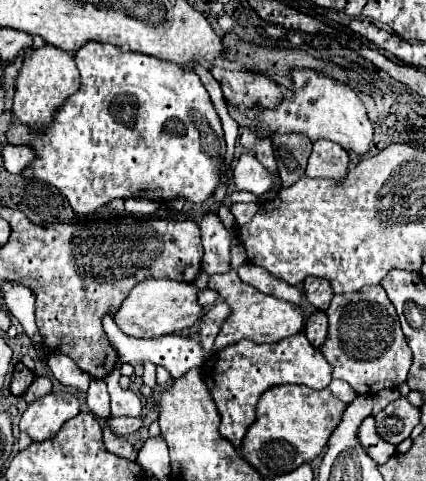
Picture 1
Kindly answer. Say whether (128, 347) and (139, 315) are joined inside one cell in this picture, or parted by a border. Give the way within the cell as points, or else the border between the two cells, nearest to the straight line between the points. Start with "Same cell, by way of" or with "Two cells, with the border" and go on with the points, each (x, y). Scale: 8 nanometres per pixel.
Two cells, with the border (113, 315), (115, 324), (121, 329), (121, 332), (133, 338), (153, 339), (167, 334), (185, 333)

